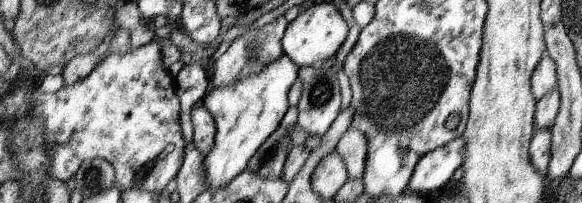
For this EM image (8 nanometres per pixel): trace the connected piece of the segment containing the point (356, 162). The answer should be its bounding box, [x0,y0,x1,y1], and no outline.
[335,128,368,179]

